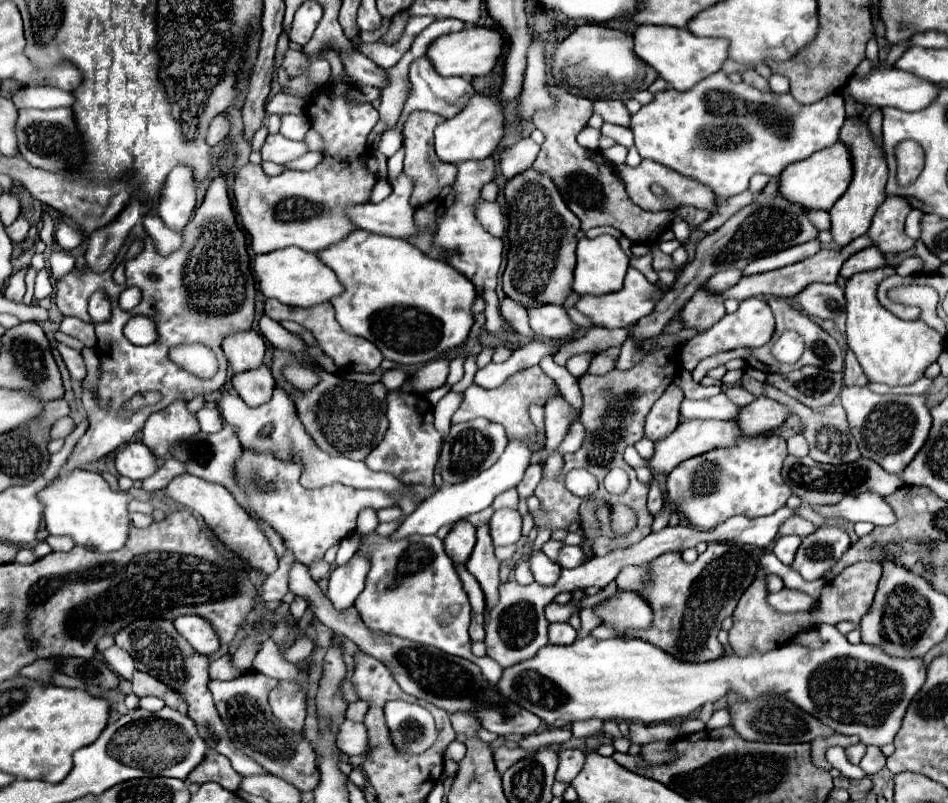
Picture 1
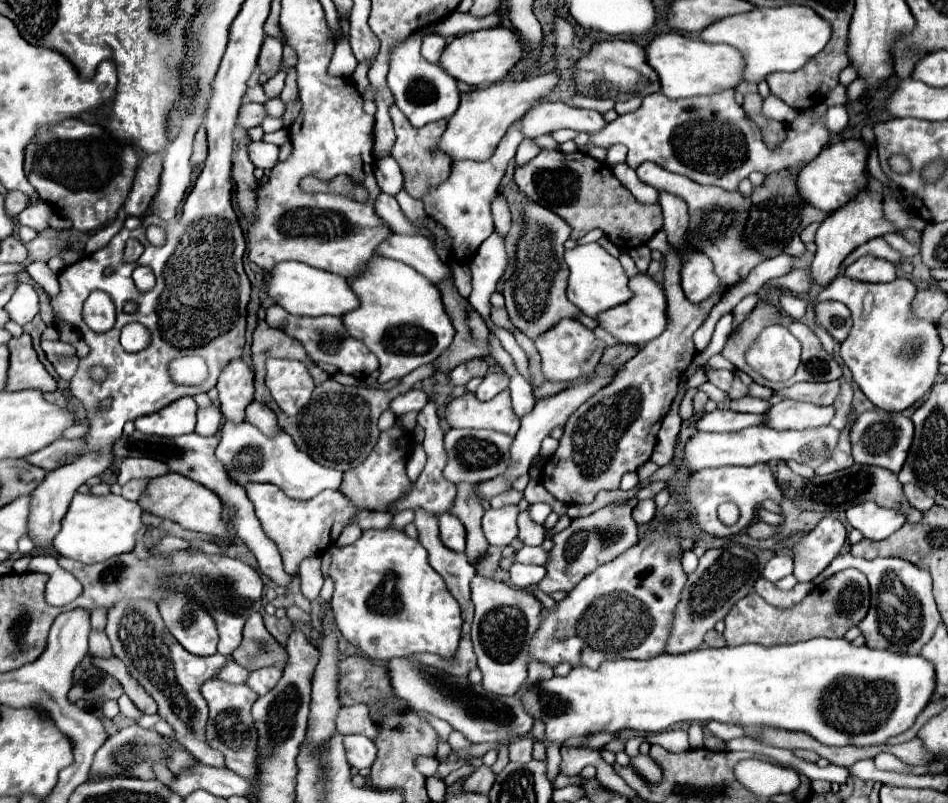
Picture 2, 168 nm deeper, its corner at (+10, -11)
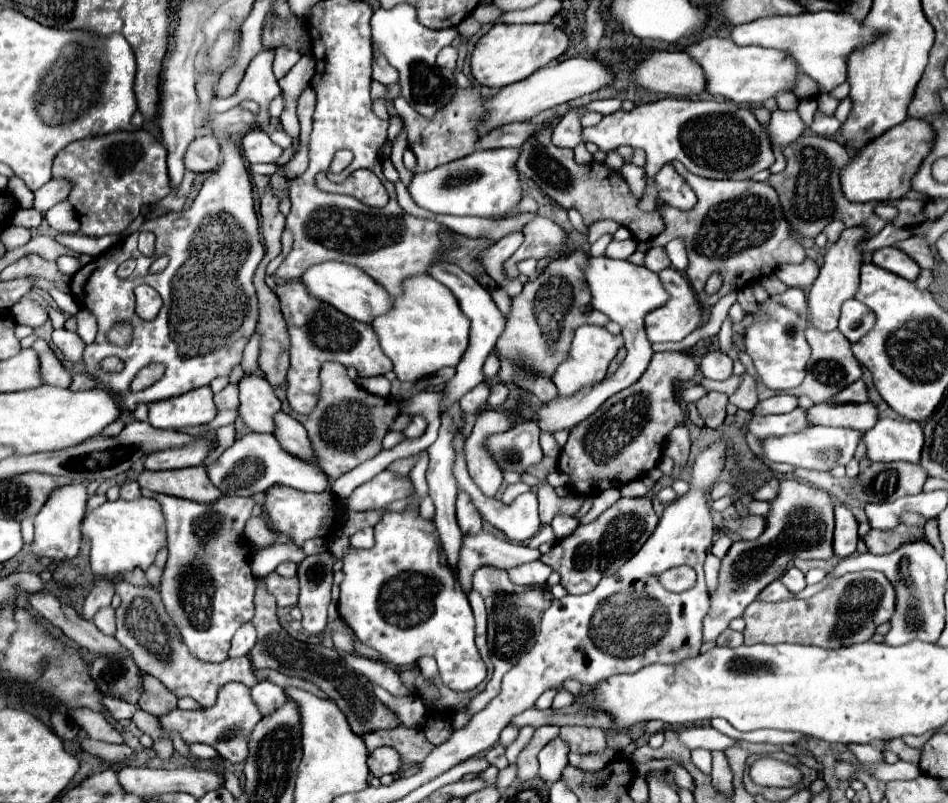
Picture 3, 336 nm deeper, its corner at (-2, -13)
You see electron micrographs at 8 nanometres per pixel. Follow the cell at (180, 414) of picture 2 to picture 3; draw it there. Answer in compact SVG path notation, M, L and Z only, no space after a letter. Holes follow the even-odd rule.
M200 387L176 399L150 403L150 425L156 429L184 429L208 425L216 417L210 387Z

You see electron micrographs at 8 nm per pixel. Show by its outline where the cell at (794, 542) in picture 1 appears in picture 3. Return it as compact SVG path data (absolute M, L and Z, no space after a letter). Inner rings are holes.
M790 567L790 569L780 577L780 581L782 581L788 589L792 589L792 593L800 593L800 591L806 587L804 573L802 573L800 569L796 569L796 567Z

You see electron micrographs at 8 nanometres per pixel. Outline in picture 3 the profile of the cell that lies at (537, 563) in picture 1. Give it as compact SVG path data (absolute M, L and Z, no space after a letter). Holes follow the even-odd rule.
M532 561L508 571L510 579L516 585L524 585L524 587L544 587L550 573L552 573L552 567L544 565L542 561Z

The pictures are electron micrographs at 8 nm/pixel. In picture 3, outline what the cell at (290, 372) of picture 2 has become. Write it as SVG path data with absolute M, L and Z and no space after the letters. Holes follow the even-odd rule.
M286 283L286 285L278 285L276 295L280 299L280 309L284 315L284 321L288 325L288 333L290 333L290 371L288 371L288 403L290 407L300 413L300 415L308 415L312 413L312 409L316 409L316 401L320 399L320 379L318 379L318 371L320 365L327 361L339 362L345 367L354 367L358 371L360 377L374 377L374 375L384 375L388 371L392 371L392 361L382 353L380 345L378 345L378 337L374 333L374 329L366 323L354 321L350 317L346 317L344 313L336 311L334 307L310 297L306 293L306 287L302 283Z

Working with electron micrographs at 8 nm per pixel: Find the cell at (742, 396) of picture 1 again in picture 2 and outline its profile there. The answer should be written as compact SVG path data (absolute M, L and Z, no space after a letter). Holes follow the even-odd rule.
M742 397L730 401L730 409L740 413L766 413L770 407L772 405L766 399L756 399L756 397Z

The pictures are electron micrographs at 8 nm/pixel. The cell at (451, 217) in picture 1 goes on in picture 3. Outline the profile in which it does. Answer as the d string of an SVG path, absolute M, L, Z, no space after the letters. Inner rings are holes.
M478 149L468 157L436 167L428 173L416 173L408 191L416 205L436 214L486 219L520 217L520 213L516 213L516 203L522 199L516 171L518 155L520 149Z

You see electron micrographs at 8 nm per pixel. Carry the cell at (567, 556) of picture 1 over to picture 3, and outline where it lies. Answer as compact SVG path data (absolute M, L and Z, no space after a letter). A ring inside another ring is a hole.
M486 531L478 535L464 535L462 551L460 551L460 567L458 581L466 593L472 589L472 575L476 569L484 565L492 565L498 569L512 569L516 565L532 563L540 559L538 549L528 549L526 545L510 543L506 539L498 539Z

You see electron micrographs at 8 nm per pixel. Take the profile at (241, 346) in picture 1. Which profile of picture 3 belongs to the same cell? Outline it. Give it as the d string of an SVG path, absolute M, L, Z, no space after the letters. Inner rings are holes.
M244 375L238 381L240 391L240 409L238 415L242 417L244 425L252 431L272 433L274 413L280 411L280 401L274 395L268 381L260 375Z

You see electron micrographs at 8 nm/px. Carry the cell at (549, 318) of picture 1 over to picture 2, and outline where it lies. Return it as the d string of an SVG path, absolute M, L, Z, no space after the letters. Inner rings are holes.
M562 319L556 327L546 331L534 345L542 355L544 379L546 381L560 381L560 383L590 375L596 369L596 365L606 349L606 343L596 339L596 335L576 319Z

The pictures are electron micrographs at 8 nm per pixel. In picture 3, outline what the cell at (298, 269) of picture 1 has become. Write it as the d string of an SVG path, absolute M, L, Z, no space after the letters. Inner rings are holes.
M328 261L328 263L320 263L320 265L312 265L304 271L304 275L300 277L308 289L308 293L312 293L312 297L332 305L334 309L340 309L340 313L362 321L362 323L370 323L374 317L386 313L392 307L392 297L386 293L386 289L382 285L378 285L376 281L372 281L372 277L368 277L364 271L352 267L352 265L342 265L336 261Z

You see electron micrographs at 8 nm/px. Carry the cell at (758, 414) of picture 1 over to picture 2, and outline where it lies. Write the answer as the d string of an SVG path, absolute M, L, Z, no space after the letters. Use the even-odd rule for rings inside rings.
M784 399L778 405L772 405L768 411L768 423L774 429L808 429L808 427L822 427L830 425L836 413L834 405L820 407L814 403L802 403Z

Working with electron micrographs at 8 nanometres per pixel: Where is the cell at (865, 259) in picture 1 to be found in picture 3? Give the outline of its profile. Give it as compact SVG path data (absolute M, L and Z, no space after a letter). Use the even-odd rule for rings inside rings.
M884 247L884 249L874 251L872 263L876 263L882 269L890 269L892 273L896 273L898 277L904 277L908 281L914 281L920 273L920 267L908 255L898 251L896 247Z

